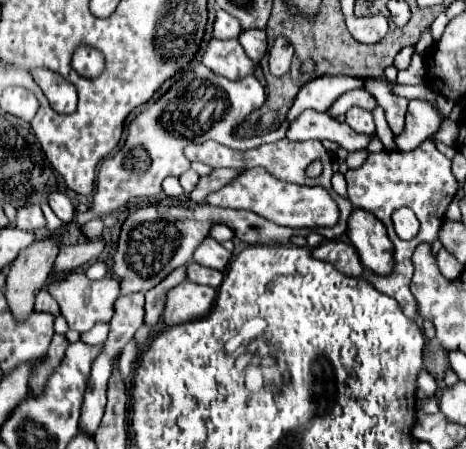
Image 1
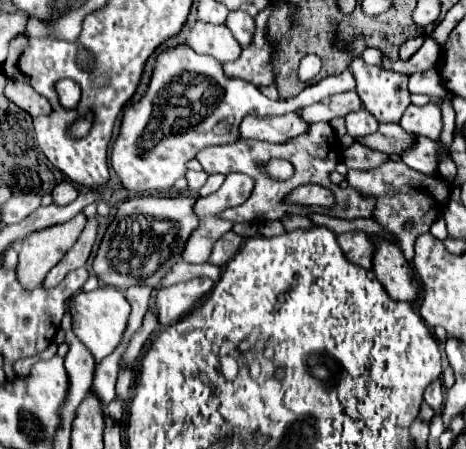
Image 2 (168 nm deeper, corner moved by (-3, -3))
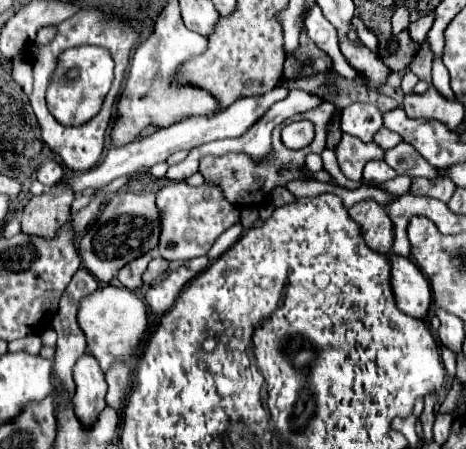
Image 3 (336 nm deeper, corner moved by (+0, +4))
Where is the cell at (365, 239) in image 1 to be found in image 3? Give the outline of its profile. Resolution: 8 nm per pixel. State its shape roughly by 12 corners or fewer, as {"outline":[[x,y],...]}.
{"outline":[[390,255],[398,309],[424,319],[428,279],[408,257]]}

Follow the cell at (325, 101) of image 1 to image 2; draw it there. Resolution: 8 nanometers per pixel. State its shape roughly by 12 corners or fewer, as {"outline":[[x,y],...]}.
{"outline":[[187,44],[157,54],[111,164],[163,192],[247,114],[355,90],[345,70],[271,100]]}

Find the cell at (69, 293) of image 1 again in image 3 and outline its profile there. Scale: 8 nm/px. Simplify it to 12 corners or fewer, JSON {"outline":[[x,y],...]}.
{"outline":[[102,285],[76,319],[88,351],[108,371],[146,329],[146,305]]}

